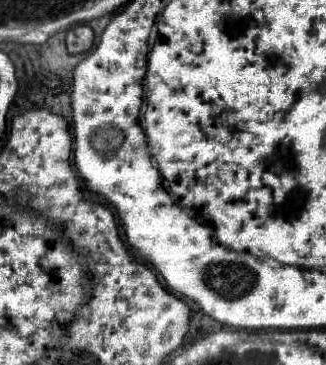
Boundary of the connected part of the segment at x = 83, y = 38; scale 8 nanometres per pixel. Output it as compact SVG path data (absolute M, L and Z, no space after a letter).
M78 24L74 28L68 30L68 36L66 36L66 46L68 46L68 52L70 54L82 54L82 52L88 52L94 44L94 32L88 24Z

